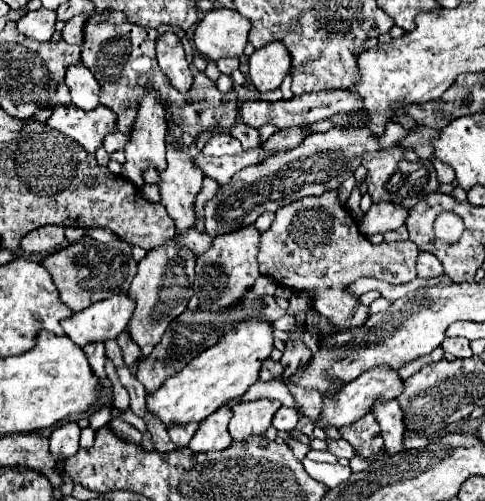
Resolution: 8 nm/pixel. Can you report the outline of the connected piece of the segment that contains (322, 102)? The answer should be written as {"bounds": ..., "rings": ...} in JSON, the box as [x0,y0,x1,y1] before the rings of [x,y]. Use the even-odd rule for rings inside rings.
{"bounds":[239,89,359,129],"rings":[[[329,89],[329,91],[319,91],[319,93],[307,93],[307,95],[301,95],[301,97],[293,97],[289,101],[275,101],[275,103],[247,101],[239,109],[239,117],[249,127],[255,127],[255,129],[259,129],[265,123],[273,123],[279,129],[285,129],[285,127],[311,125],[311,123],[315,123],[319,119],[327,119],[327,117],[331,117],[335,113],[341,113],[341,111],[355,111],[355,107],[359,107],[359,99],[355,99],[355,95],[347,95],[347,91]]]}

